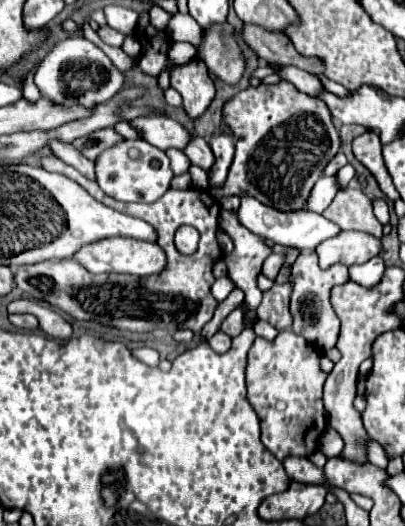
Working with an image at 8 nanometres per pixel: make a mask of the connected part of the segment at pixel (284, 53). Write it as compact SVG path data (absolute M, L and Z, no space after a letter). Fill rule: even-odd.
M244 24L242 30L244 42L262 58L276 64L292 64L296 68L302 68L310 74L322 74L324 64L316 58L306 58L296 52L288 36L278 36L274 32L266 32L264 28L258 28L256 24Z

